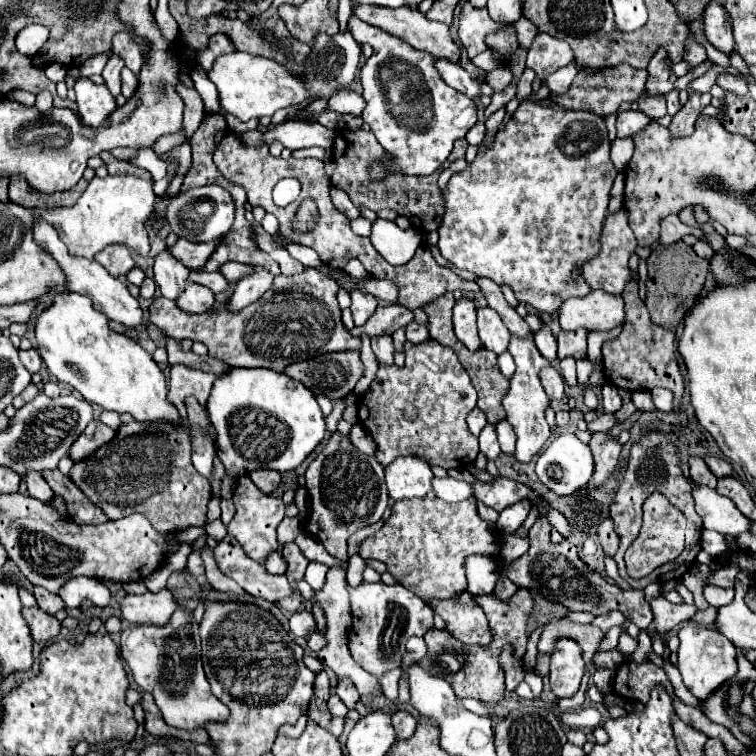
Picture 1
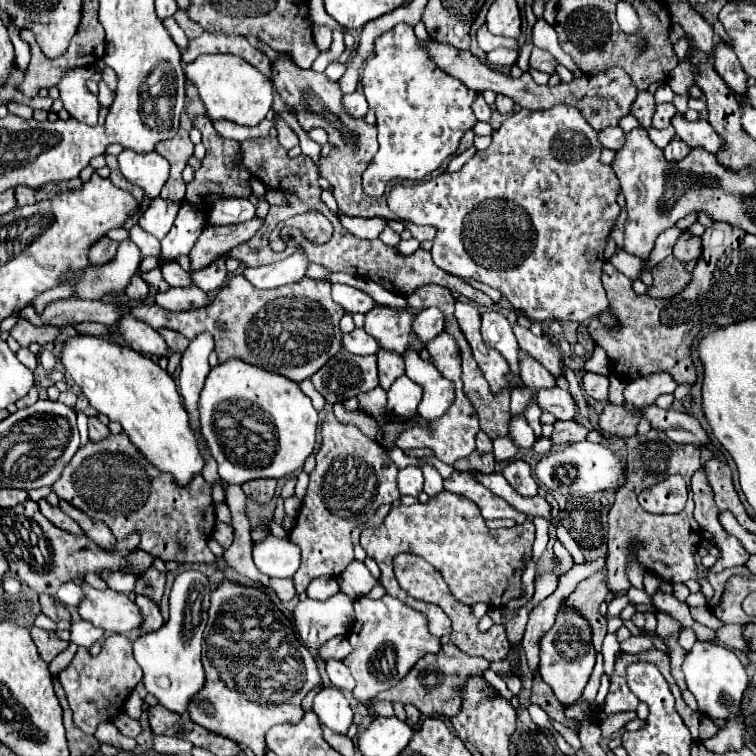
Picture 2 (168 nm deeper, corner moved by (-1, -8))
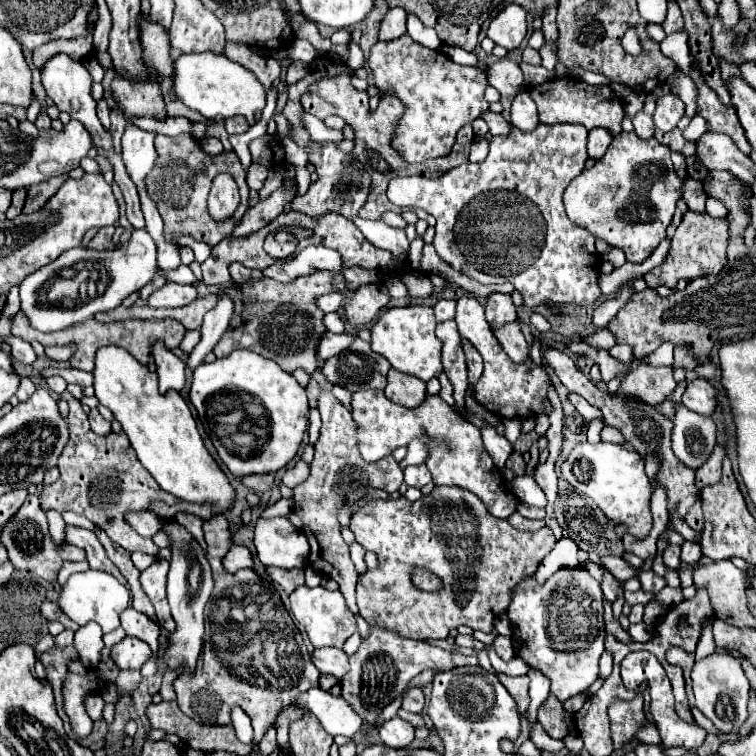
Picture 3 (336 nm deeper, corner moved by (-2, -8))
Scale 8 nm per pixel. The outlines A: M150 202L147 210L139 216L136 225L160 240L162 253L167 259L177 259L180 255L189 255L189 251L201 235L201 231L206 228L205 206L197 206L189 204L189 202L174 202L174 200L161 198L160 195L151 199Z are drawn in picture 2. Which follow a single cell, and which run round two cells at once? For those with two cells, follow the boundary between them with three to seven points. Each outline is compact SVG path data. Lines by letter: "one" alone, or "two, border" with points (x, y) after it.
A: two, border (182, 203), (170, 230), (160, 240)

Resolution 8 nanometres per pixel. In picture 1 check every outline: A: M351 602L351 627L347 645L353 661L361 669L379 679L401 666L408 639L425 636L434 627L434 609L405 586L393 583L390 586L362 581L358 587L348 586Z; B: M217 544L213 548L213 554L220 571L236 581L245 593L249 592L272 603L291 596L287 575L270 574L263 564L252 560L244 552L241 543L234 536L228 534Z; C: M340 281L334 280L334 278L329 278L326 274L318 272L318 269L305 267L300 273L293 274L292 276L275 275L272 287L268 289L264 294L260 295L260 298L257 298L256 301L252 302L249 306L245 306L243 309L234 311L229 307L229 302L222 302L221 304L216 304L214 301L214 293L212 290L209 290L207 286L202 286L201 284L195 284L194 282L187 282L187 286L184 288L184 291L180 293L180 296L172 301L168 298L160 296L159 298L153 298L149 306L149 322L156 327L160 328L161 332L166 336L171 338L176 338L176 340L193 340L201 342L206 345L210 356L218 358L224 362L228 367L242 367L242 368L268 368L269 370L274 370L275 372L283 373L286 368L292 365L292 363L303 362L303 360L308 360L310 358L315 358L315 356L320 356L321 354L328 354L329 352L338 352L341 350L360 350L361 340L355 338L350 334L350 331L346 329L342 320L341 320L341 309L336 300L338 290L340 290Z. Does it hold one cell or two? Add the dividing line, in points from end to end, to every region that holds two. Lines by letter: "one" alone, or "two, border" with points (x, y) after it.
A: one
B: one
C: two, border (175, 301), (184, 312), (188, 313), (202, 313), (215, 303)

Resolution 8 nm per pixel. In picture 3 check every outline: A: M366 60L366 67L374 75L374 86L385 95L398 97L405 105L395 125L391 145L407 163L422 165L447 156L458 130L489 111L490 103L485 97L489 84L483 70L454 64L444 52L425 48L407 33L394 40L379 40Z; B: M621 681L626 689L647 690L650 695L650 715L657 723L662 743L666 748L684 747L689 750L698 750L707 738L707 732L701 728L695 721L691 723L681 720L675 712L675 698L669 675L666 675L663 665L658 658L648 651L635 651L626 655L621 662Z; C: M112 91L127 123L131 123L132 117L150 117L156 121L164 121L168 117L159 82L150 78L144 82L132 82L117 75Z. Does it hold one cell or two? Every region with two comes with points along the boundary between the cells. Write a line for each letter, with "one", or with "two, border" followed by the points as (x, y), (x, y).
A: one
B: one
C: one

